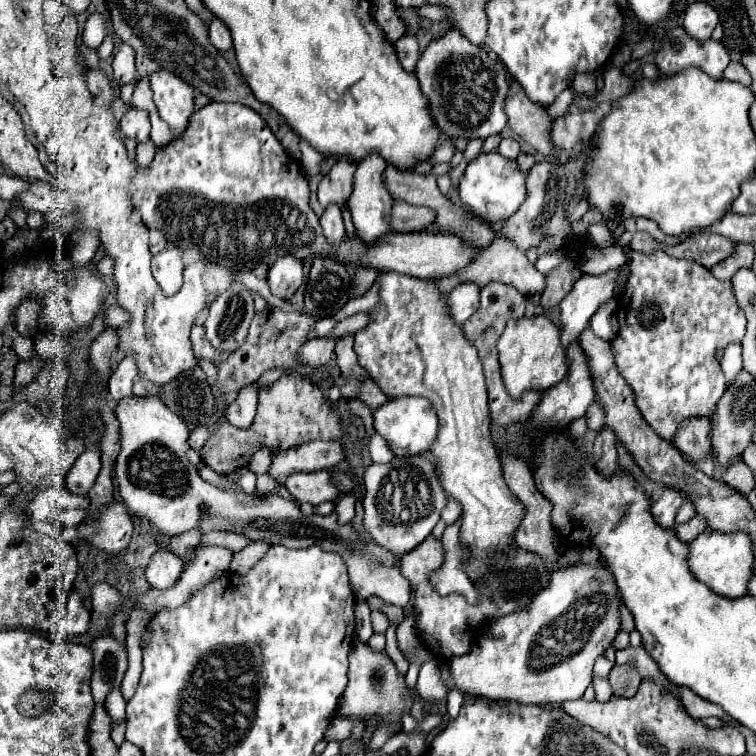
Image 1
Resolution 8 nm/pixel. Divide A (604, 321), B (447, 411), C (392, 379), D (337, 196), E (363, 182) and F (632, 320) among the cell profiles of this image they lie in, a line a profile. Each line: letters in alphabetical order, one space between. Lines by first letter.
A
B C
D
E
F

